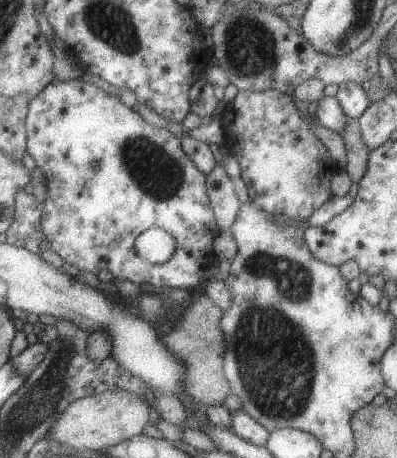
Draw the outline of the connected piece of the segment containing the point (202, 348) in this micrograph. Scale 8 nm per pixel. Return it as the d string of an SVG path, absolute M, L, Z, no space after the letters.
M208 295L200 297L182 316L178 328L166 334L166 346L187 366L185 390L200 407L222 404L234 394L225 373L227 338L222 328L225 310L220 308Z

